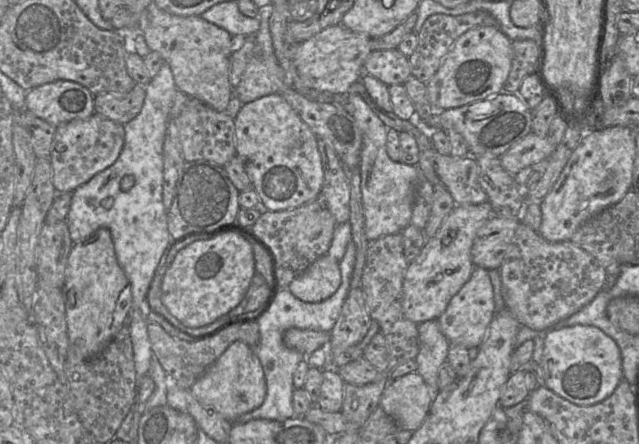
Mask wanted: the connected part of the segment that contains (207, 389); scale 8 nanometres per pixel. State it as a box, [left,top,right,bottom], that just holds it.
[190,341,266,422]

